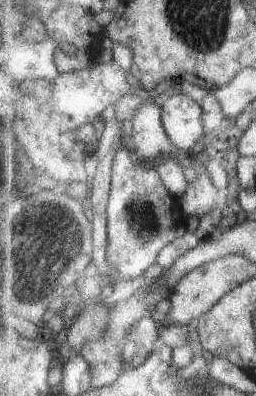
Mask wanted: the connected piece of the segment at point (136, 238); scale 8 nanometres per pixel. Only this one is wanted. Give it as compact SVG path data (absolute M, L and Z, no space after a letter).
M123 146L117 153L112 167L112 182L108 201L108 252L107 261L111 265L117 281L135 279L145 275L149 265L156 263L157 256L173 241L187 233L186 216L181 201L168 190L160 173L153 167L135 161L132 152Z

